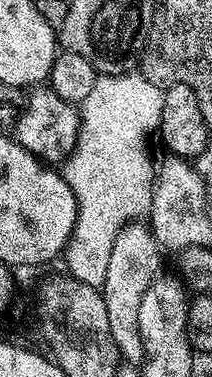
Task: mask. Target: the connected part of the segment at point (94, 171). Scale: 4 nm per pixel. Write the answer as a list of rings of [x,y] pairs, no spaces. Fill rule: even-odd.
[[[137,73],[104,74],[97,77],[94,88],[84,97],[78,110],[79,128],[76,132],[76,146],[66,162],[62,177],[67,183],[76,202],[76,220],[72,233],[65,241],[63,261],[65,269],[72,277],[81,280],[90,287],[101,289],[110,264],[114,240],[117,234],[129,222],[151,209],[152,192],[156,172],[154,162],[146,150],[146,140],[150,130],[160,125],[164,90]]]

